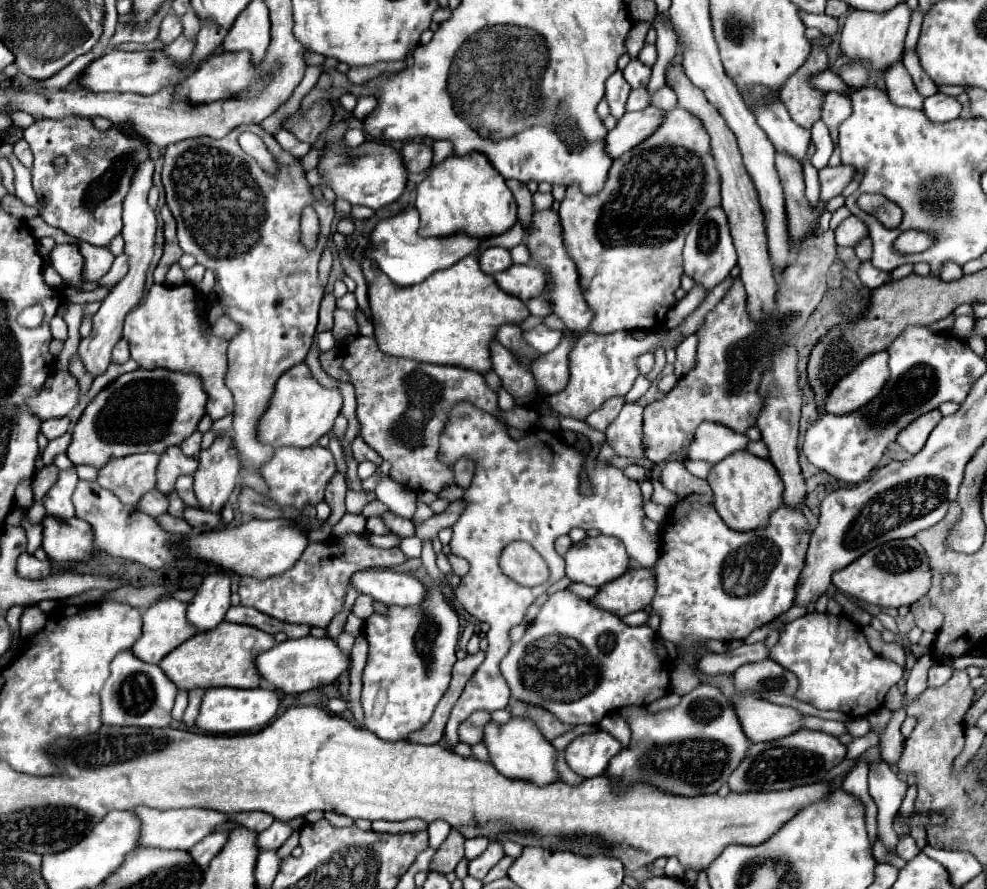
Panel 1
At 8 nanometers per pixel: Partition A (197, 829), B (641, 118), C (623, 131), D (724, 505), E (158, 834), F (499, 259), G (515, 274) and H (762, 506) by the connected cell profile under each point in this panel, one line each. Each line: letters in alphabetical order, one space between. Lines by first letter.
A E
B C
D H
F
G

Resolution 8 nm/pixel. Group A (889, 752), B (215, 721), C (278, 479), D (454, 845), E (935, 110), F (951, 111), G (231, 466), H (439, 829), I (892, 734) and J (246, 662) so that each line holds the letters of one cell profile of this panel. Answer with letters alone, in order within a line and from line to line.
A I
B
C
D
E F
G
H
J

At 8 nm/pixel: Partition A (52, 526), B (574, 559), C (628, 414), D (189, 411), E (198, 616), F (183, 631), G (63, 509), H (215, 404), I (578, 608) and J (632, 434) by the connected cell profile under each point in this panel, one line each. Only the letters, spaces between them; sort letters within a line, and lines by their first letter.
A
B
C J
D
E
F
G
H
I

